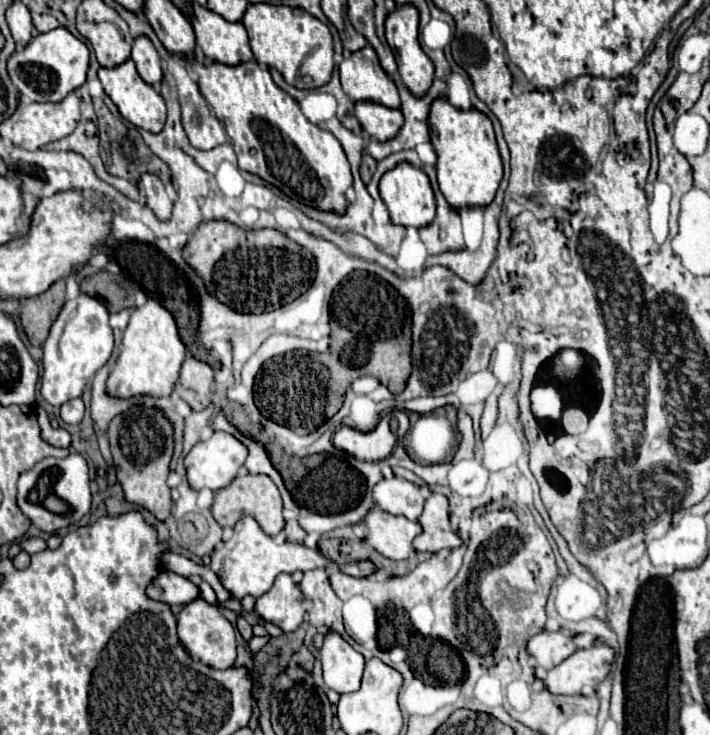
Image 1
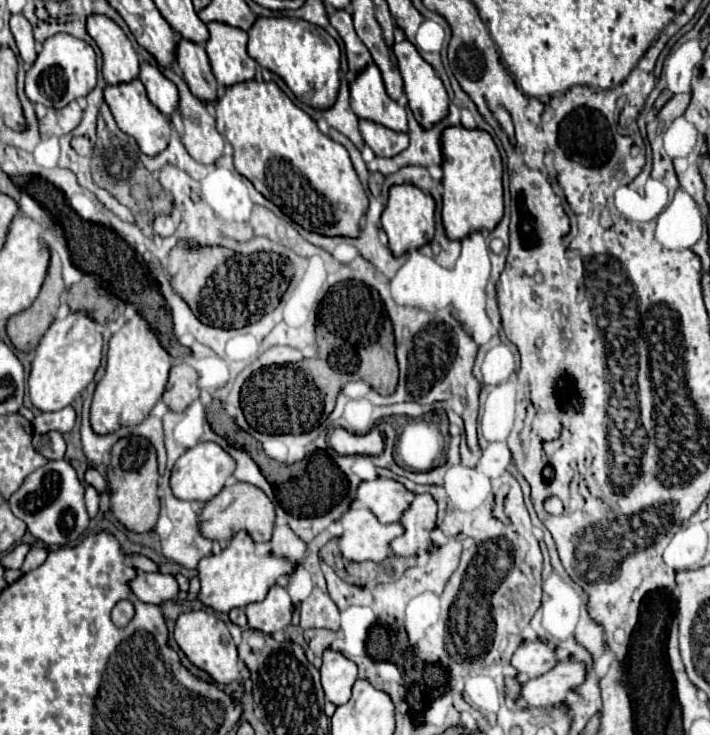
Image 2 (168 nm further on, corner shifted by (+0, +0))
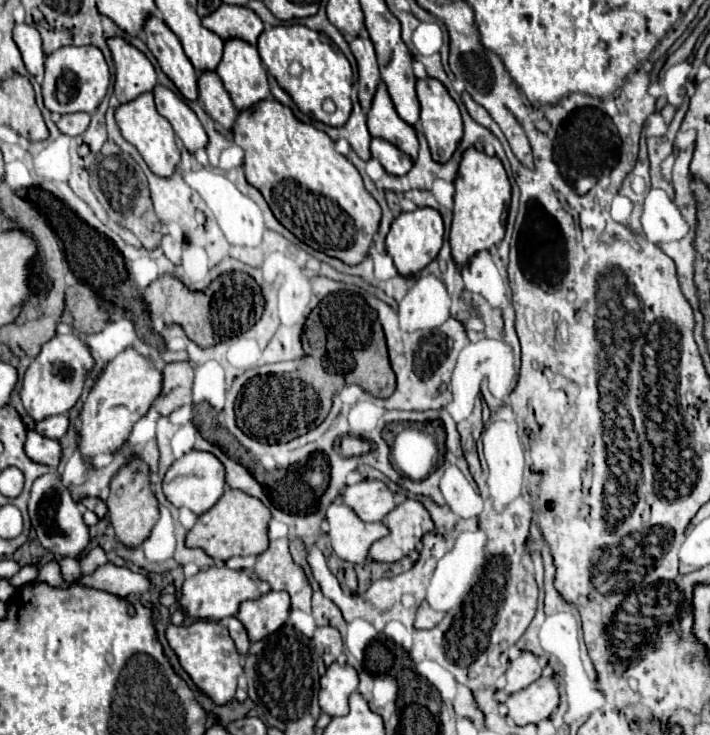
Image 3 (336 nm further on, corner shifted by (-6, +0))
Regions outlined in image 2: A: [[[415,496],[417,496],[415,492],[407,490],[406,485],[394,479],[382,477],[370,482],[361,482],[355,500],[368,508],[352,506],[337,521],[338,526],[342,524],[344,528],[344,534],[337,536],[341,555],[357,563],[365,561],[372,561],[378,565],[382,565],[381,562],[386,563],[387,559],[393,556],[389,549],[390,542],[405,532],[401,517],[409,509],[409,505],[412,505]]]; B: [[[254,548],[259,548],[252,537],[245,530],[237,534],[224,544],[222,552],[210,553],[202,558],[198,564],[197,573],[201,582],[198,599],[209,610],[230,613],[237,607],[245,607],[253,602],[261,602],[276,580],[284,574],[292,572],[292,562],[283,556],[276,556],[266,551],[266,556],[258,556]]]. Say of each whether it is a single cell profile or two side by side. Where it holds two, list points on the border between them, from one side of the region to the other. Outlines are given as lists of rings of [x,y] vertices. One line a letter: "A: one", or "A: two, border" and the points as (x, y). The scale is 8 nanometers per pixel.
A: two, border (368, 508), (383, 523), (400, 522)
B: one

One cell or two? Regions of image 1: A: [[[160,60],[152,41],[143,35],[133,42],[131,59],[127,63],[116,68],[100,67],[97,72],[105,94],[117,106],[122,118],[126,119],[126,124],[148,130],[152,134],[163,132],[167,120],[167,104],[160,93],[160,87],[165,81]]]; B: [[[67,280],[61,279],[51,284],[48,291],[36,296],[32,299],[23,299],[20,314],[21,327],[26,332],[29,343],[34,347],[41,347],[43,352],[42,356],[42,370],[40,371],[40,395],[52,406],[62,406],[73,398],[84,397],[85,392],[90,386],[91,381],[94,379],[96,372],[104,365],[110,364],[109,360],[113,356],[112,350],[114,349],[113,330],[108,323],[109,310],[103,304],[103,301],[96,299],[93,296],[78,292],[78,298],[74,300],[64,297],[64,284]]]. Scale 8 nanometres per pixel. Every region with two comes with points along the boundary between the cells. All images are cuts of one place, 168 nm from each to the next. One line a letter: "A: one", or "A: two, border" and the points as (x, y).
A: two, border (131, 58), (137, 73), (147, 83), (159, 89)
B: two, border (66, 298), (49, 327), (41, 347)

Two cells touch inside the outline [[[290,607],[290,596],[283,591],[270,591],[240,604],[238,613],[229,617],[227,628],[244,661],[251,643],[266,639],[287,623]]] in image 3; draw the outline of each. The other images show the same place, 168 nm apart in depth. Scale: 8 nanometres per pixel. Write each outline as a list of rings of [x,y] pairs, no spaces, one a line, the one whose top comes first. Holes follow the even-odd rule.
[[[270,591],[258,599],[246,600],[238,607],[235,617],[246,629],[250,643],[266,639],[287,623],[290,609],[290,596],[283,591]]]
[[[235,616],[229,617],[229,624],[227,625],[232,641],[236,647],[236,651],[245,661],[249,655],[249,647],[251,644],[250,641],[248,641],[246,629],[242,626],[240,620],[238,620]]]

